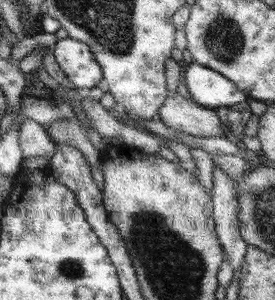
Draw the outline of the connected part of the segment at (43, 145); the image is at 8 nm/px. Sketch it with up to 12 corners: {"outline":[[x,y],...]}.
{"outline":[[32,118],[20,123],[24,158],[52,157],[56,144]]}

